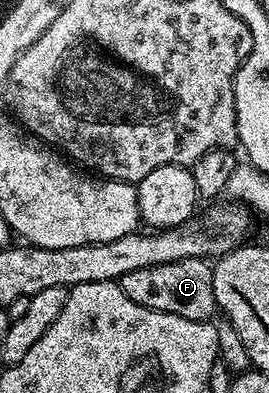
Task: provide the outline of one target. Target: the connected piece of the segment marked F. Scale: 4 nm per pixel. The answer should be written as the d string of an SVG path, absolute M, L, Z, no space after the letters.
M201 257L128 271L128 275L118 280L118 286L124 295L128 295L128 299L132 299L132 303L152 311L164 311L168 315L180 315L193 321L210 321L213 313L219 312L214 290L214 271L211 262Z

